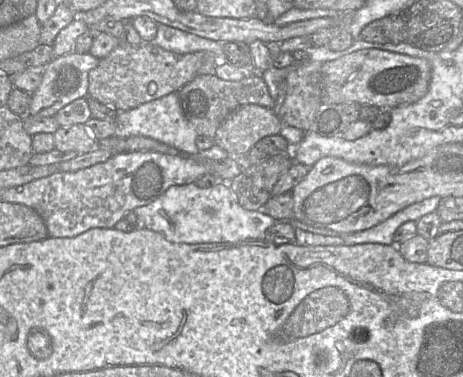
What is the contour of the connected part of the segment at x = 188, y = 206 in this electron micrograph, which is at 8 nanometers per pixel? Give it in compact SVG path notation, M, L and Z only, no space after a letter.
M193 182L172 185L151 203L133 210L144 228L160 233L173 243L237 243L263 239L265 231L276 220L260 210L243 208L228 182L200 188Z

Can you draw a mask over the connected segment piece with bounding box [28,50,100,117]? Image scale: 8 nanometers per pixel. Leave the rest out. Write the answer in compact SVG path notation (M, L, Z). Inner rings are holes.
M75 50L69 54L53 58L42 70L42 81L31 94L30 116L55 116L59 110L79 98L87 98L88 75L98 63L98 58L89 53L81 54Z

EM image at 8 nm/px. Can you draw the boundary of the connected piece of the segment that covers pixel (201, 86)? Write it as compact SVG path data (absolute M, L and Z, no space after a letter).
M198 73L178 90L178 96L186 118L198 135L212 139L219 125L239 106L257 104L268 109L274 107L274 100L259 73L239 81L222 80L214 74Z

